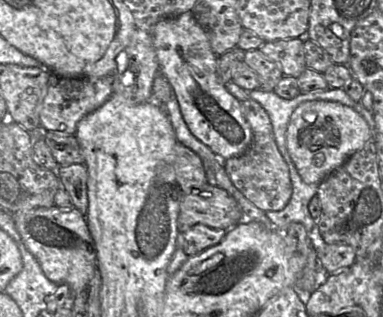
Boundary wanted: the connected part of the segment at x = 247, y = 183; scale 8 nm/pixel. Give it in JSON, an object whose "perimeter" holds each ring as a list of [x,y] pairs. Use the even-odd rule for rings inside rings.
{"perimeter":[[[253,134],[248,149],[240,156],[224,161],[224,167],[233,185],[257,208],[267,211],[280,211],[288,204],[292,194],[289,169],[279,152],[272,134]]]}

